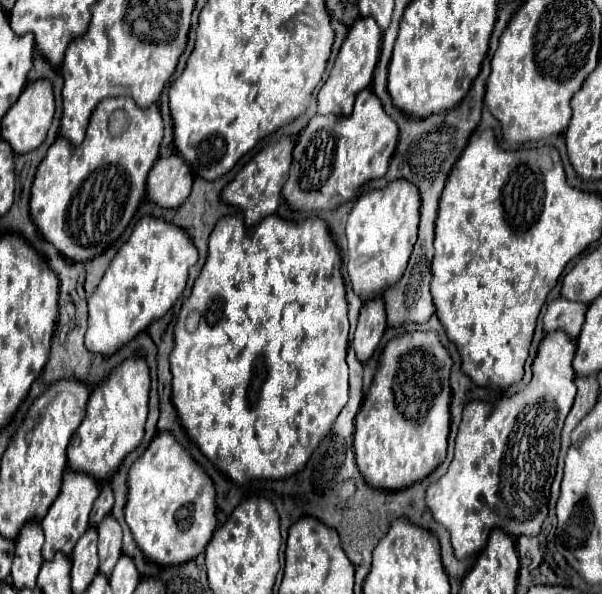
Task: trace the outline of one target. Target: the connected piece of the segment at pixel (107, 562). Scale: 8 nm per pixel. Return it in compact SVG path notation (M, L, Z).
M109 514L97 526L97 534L99 534L99 560L101 560L99 572L109 576L113 572L117 560L121 558L121 526Z

